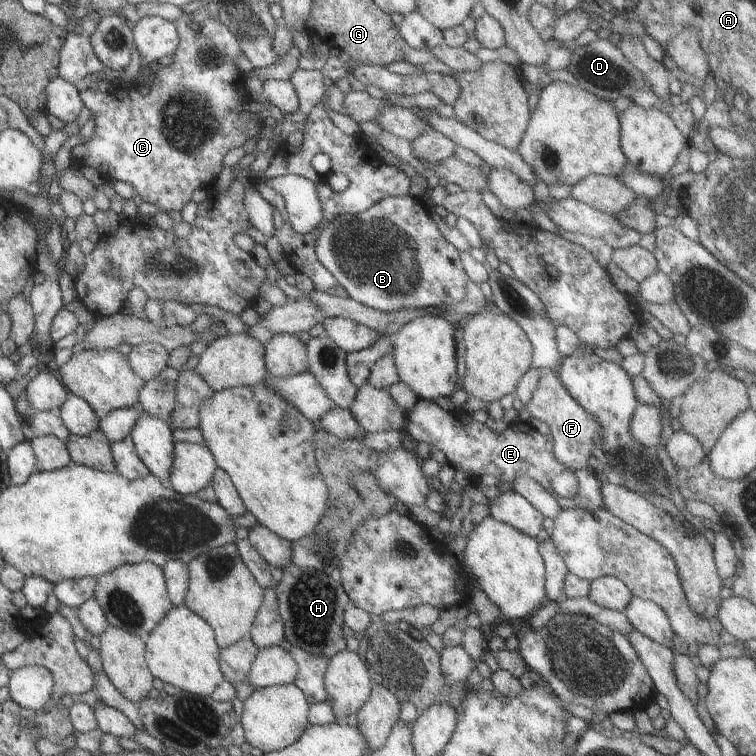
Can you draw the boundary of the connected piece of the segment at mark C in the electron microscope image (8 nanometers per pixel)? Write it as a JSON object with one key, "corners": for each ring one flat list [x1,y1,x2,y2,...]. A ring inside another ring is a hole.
{"corners":[[205,7,185,13,173,24,179,34,179,44,167,66,154,66,147,94,139,94,138,87,133,84,113,86,104,93,98,92,93,86,81,90,79,96,82,104,94,116,95,129,89,140,69,150,72,165,89,166,107,182,126,183,143,202,165,210,166,214,171,210,180,212,191,200,194,190,213,190,226,152,243,146,251,137,258,136,263,126,259,120,243,122,239,119,241,110,246,109,248,98,245,93,244,98,241,98,239,86,243,86,244,77,254,70,241,54,236,36,218,18,209,16],[192,21,197,23,197,30,190,28,189,23]]}

